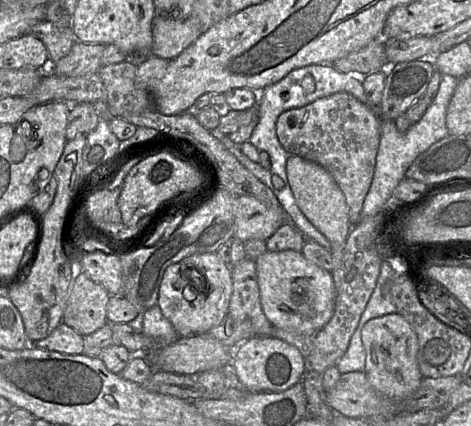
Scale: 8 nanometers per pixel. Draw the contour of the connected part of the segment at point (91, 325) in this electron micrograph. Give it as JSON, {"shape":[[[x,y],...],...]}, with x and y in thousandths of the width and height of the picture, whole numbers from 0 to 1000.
{"shape":[[[178,638],[161,650],[132,756],[174,789],[189,786],[227,761],[227,716],[236,692]]]}

